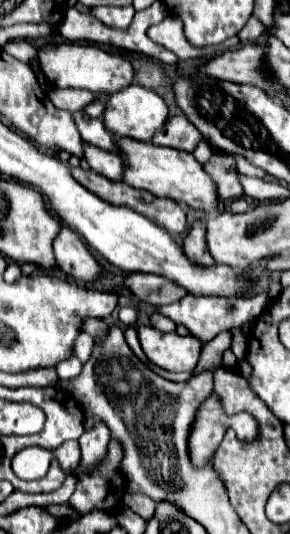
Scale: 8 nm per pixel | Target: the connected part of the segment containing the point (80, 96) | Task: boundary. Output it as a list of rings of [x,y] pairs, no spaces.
[[[52,87],[52,89],[48,91],[48,97],[50,97],[50,101],[52,101],[56,107],[66,109],[66,111],[70,111],[70,113],[82,111],[82,107],[84,107],[86,103],[94,101],[92,93],[80,91],[80,89],[56,89],[56,87]]]

